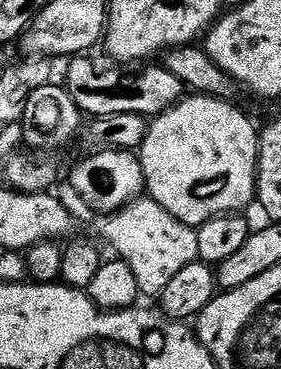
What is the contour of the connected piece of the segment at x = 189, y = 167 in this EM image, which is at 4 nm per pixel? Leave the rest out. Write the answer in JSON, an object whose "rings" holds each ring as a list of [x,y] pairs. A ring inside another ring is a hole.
{"rings":[[[204,94],[183,97],[173,108],[150,122],[150,130],[140,148],[145,193],[186,226],[197,228],[222,214],[245,211],[245,206],[255,201],[260,130],[240,107],[232,103],[224,98],[208,98]]]}

